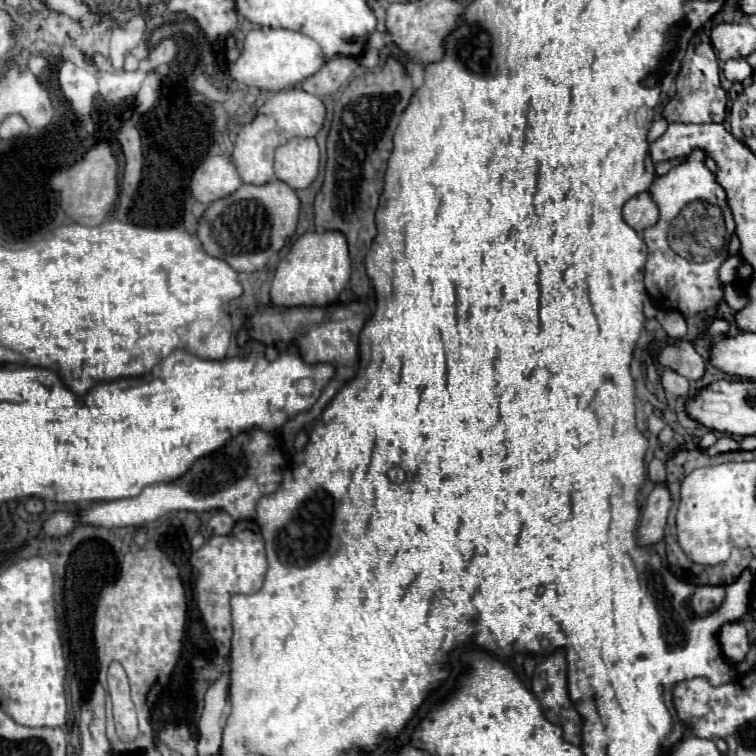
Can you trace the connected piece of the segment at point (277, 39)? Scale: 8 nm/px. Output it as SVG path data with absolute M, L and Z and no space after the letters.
M251 29L243 43L243 53L229 65L229 75L235 83L257 87L261 91L293 89L307 77L315 75L325 65L323 51L311 37L289 29Z

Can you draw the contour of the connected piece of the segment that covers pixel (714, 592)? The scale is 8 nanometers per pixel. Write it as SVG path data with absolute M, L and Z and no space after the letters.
M713 585L697 587L695 593L689 599L689 607L693 609L691 613L699 617L699 615L705 615L705 613L717 609L719 603L721 603L721 599L717 599L717 595L725 595L725 589L723 587L713 587Z

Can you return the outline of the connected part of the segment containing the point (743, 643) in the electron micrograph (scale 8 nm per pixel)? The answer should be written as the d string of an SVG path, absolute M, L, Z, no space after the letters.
M731 621L725 623L719 631L719 643L723 649L723 655L731 661L731 663L739 663L745 659L747 651L749 651L749 637L747 637L747 629L741 621Z

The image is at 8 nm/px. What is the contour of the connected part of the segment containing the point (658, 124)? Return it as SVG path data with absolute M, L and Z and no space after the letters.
M660 118L652 123L652 126L648 132L648 142L651 144L655 140L657 140L660 136L662 136L667 130L668 123L664 118Z

